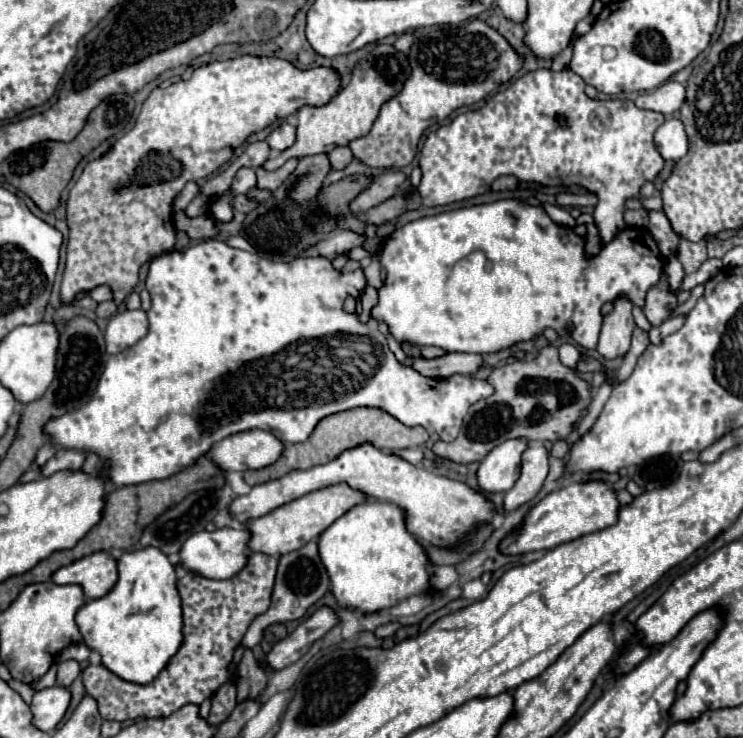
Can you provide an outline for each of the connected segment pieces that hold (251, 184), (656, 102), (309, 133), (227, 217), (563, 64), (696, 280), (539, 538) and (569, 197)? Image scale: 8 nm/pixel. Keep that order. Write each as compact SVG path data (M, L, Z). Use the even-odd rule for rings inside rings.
M241 168L233 178L231 190L243 194L243 192L249 192L251 188L255 188L255 170L253 168Z
M667 82L653 92L641 94L635 100L635 106L643 108L643 110L661 112L661 114L667 116L667 114L677 112L681 108L683 100L685 100L685 88L679 82Z
M379 44L375 46L355 68L351 82L331 100L331 104L323 108L301 108L297 112L299 124L297 124L297 140L287 152L279 152L277 156L269 158L263 168L277 170L281 168L289 158L305 158L313 154L327 154L335 146L347 146L349 142L363 138L369 134L373 122L379 116L379 110L385 102L395 98L401 90L405 80L411 76L411 64L407 54L395 50L395 46Z
M220 196L210 200L209 212L211 212L211 216L218 224L229 222L233 218L233 208L229 202L231 200L227 196Z
M567 46L563 52L559 52L555 58L553 58L553 62L551 62L551 70L563 70L563 68L567 68L569 66L569 62L571 62L571 54L573 54L573 48L571 46Z
M709 258L709 260L705 260L697 272L693 272L693 274L687 274L687 276L685 276L681 290L691 290L693 286L707 282L707 280L709 280L711 276L715 276L721 268L723 268L723 264L721 264L721 260L719 260L719 258Z
M587 480L587 482L571 482L565 488L559 488L547 494L537 506L531 508L523 526L511 532L501 542L501 552L505 554L525 554L535 550L551 550L567 540L575 540L585 536L587 532L597 532L599 528L609 528L615 524L615 516L619 514L621 502L613 486L603 480Z
M557 194L557 204L559 206L595 206L595 194Z

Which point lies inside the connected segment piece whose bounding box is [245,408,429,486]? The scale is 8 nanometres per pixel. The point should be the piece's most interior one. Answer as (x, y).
(345, 430)

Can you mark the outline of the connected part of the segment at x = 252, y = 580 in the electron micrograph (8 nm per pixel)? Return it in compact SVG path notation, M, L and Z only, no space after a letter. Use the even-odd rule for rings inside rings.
M253 552L249 556L247 568L231 580L203 578L203 576L193 574L193 572L187 572L185 576L181 576L181 580L177 582L177 588L179 588L179 594L181 594L181 600L183 600L183 620L185 620L183 646L169 660L167 668L157 676L157 680L147 684L147 686L125 682L125 680L117 678L113 672L109 672L105 666L87 666L83 670L83 686L85 686L87 694L97 700L99 714L105 720L119 720L119 722L135 720L135 718L163 718L163 716L169 716L175 710L183 708L185 704L197 704L199 706L203 700L211 698L215 694L215 690L221 684L227 682L227 678L229 678L227 666L233 660L233 652L241 644L249 624L253 622L255 616L263 614L271 604L271 592L273 592L277 564L279 564L277 556L267 556L267 554Z

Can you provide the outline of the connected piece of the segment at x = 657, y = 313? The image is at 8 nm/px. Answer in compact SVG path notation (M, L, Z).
M663 276L659 288L653 288L649 294L647 294L647 300L645 300L645 316L647 320L651 322L651 326L661 326L665 320L671 318L671 306L677 306L677 296L669 292L667 288L667 278Z

